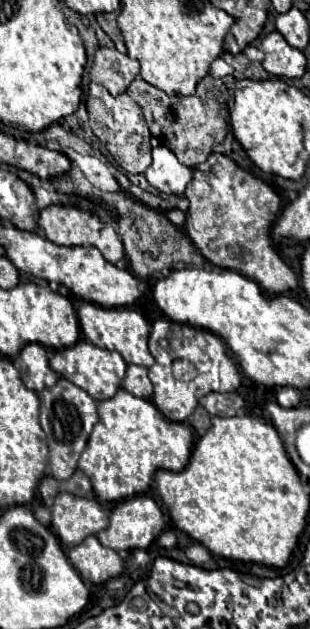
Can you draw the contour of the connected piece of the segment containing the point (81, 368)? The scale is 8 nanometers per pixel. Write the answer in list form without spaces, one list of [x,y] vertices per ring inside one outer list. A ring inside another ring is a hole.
[[[78,342],[72,348],[64,348],[58,350],[52,360],[50,360],[50,368],[54,372],[58,372],[60,376],[68,378],[70,382],[74,382],[76,386],[80,386],[82,390],[86,390],[94,400],[106,400],[112,398],[126,374],[126,362],[122,360],[122,356],[116,350],[106,350],[106,348],[98,348],[90,342]]]

